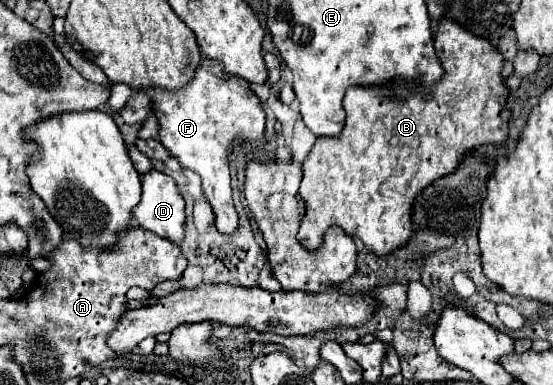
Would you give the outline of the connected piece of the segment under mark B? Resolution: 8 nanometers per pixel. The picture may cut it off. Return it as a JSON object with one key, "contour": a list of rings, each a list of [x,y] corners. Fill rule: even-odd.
{"contour":[[[452,20],[438,24],[436,54],[444,66],[444,78],[432,88],[418,88],[406,94],[402,84],[392,88],[350,88],[344,98],[346,124],[342,136],[318,138],[312,152],[304,160],[304,178],[300,196],[306,202],[306,216],[298,230],[298,240],[310,252],[316,252],[324,242],[328,228],[338,226],[348,236],[362,240],[362,244],[376,256],[384,256],[404,248],[414,236],[412,208],[416,196],[432,182],[452,174],[464,156],[482,144],[502,144],[508,138],[510,110],[506,108],[508,88],[502,82],[502,54],[488,42],[474,38],[464,28],[456,28]]]}

